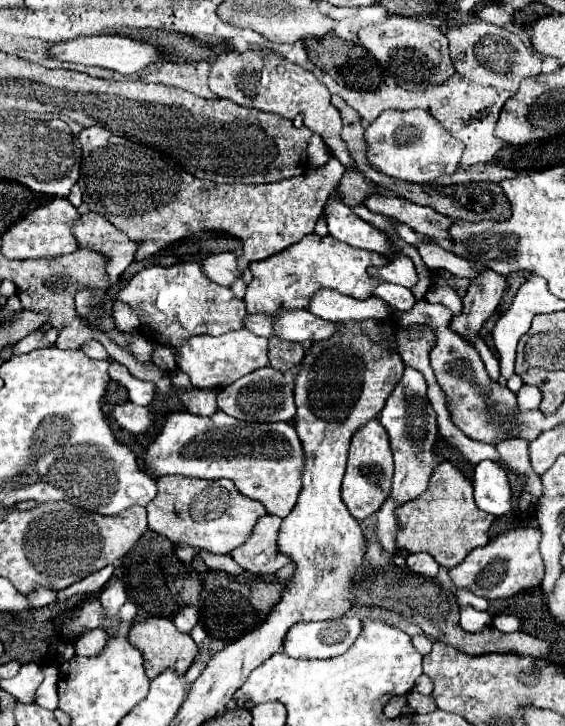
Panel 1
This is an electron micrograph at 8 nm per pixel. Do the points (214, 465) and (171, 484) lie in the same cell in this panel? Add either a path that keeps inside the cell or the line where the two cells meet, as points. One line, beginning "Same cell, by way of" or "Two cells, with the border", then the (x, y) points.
Two cells, with the border (156, 479), (164, 475), (177, 474), (207, 480), (229, 479), (231, 482), (234, 482), (235, 488), (244, 497), (249, 497), (256, 501)

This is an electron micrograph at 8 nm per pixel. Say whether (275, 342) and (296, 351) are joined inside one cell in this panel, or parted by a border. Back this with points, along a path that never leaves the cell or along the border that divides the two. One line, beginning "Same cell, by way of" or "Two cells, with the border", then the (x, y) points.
Same cell, by way of (286, 346)

